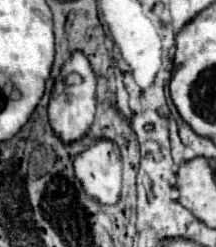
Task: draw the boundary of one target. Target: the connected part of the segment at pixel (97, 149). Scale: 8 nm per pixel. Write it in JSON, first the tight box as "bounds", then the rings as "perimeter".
{"bounds":[75,139,121,205],"perimeter":[[[97,139],[75,157],[75,177],[87,195],[103,205],[111,205],[121,193],[121,153],[115,141]]]}

